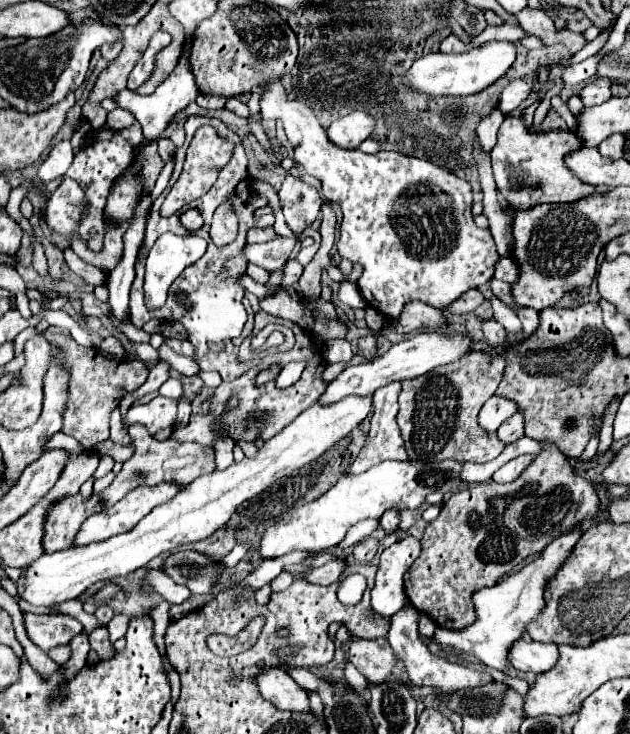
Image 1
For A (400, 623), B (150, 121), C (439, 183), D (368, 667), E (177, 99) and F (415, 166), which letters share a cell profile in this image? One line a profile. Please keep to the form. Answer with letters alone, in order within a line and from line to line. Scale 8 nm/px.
A
B E
C F
D

